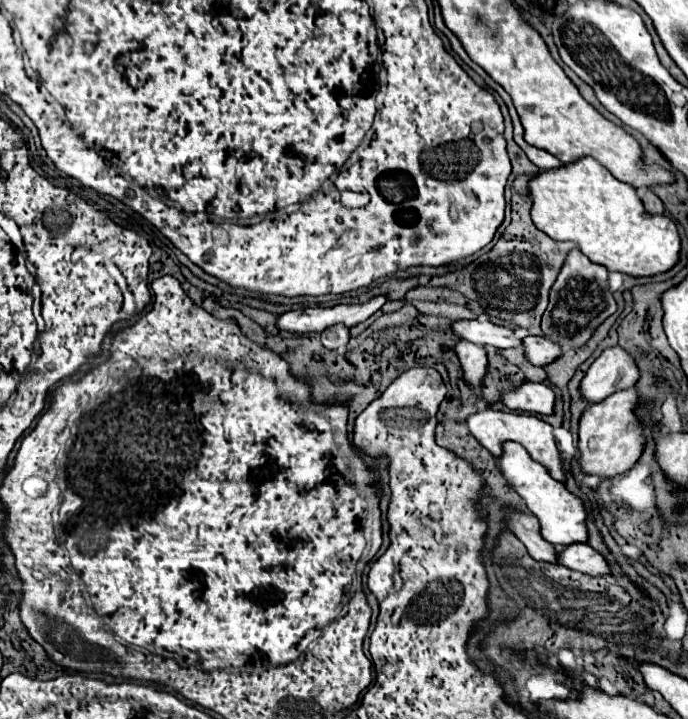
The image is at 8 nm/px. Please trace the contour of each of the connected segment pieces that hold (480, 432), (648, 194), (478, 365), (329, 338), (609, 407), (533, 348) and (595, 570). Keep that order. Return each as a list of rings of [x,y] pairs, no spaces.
[[[484,409],[478,413],[472,413],[466,417],[466,425],[470,429],[470,433],[492,453],[498,455],[500,453],[500,445],[504,441],[518,441],[520,445],[524,445],[524,449],[530,453],[530,457],[542,465],[548,467],[548,473],[556,479],[556,481],[564,481],[564,471],[560,465],[560,453],[556,449],[556,441],[552,435],[552,425],[548,425],[546,421],[542,421],[536,415],[526,415],[522,411],[500,411],[500,409]]]
[[[644,191],[642,193],[642,203],[644,203],[644,207],[646,207],[646,211],[648,213],[656,213],[656,215],[660,215],[662,211],[664,211],[664,203],[660,201],[660,197],[658,195],[654,195],[652,191]]]
[[[460,341],[456,345],[456,355],[460,359],[468,389],[480,391],[480,383],[482,383],[482,377],[486,373],[486,363],[488,363],[484,347],[468,343],[468,341]]]
[[[334,325],[322,331],[322,345],[326,349],[344,349],[348,339],[350,339],[350,333],[348,333],[348,327],[344,325]]]
[[[626,389],[612,393],[600,403],[590,405],[578,423],[578,453],[580,453],[580,469],[586,475],[596,475],[600,479],[608,479],[620,473],[626,473],[628,469],[634,467],[642,453],[644,437],[642,437],[642,427],[634,415],[634,405],[636,405],[636,391]]]
[[[532,335],[524,337],[522,349],[524,349],[526,359],[532,365],[544,365],[544,363],[550,363],[556,357],[560,357],[560,347],[548,339],[544,339],[544,337],[532,337]]]
[[[572,543],[570,547],[560,547],[560,549],[562,551],[558,551],[558,563],[562,563],[564,567],[588,575],[610,573],[604,557],[598,551],[594,551],[588,543]]]

